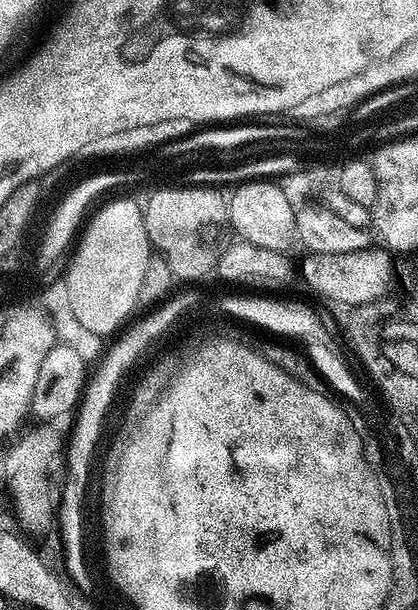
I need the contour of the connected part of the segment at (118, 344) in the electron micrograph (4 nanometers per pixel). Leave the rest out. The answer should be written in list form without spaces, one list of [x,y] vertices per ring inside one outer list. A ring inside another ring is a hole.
[[[147,312],[142,317],[140,321],[136,323],[134,321],[130,326],[127,326],[112,341],[114,343],[99,363],[93,375],[91,372],[74,415],[74,418],[76,418],[74,427],[72,431],[70,429],[66,441],[66,476],[61,490],[60,510],[58,510],[56,514],[56,527],[58,531],[60,529],[60,537],[62,539],[64,557],[66,559],[66,571],[70,575],[71,579],[69,577],[69,580],[74,587],[77,585],[88,587],[86,573],[84,573],[84,567],[82,567],[82,563],[80,563],[80,543],[78,543],[78,537],[80,537],[80,521],[78,521],[78,505],[80,505],[80,497],[82,497],[82,489],[84,489],[84,479],[86,479],[86,465],[88,465],[90,449],[92,449],[94,439],[96,439],[96,431],[98,431],[100,417],[102,417],[102,413],[104,413],[104,409],[106,409],[106,403],[108,403],[108,399],[110,399],[110,393],[112,393],[112,387],[114,387],[118,375],[120,375],[122,369],[134,359],[134,355],[146,345],[146,341],[148,341],[150,337],[154,337],[154,335],[160,333],[160,329],[164,327],[164,325],[162,325],[162,319],[168,317],[168,315],[166,315],[166,313],[158,313],[158,317],[153,317],[150,312]],[[72,497],[74,497],[74,509],[72,509]]]

